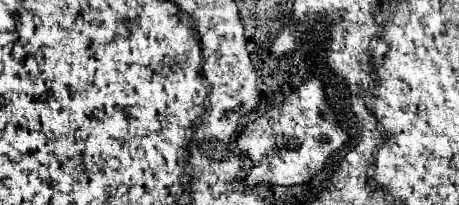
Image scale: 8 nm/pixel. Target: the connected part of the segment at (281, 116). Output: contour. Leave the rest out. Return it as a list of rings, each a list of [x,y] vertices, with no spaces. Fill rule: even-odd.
[[[309,77],[307,83],[293,91],[283,105],[269,109],[263,117],[259,117],[243,129],[243,133],[237,139],[241,149],[245,149],[247,155],[261,165],[249,169],[249,175],[243,181],[247,187],[301,185],[323,169],[327,157],[348,140],[348,134],[335,124],[334,119],[323,119],[323,112],[319,111],[319,107],[324,107],[325,110],[328,105],[325,100],[321,81],[317,77]],[[309,93],[317,93],[317,101]]]

